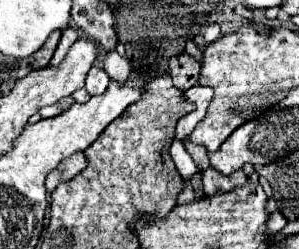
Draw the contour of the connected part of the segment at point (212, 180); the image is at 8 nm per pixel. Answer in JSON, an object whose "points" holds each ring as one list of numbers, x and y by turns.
{"points":[[207,168,205,172,201,172,201,176,203,176,203,192,209,196,217,192,231,192,247,182,247,176,243,170,237,170,229,176,221,176,215,168]]}

